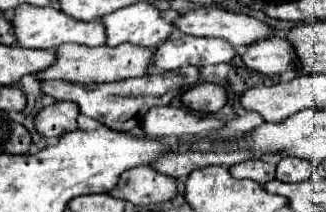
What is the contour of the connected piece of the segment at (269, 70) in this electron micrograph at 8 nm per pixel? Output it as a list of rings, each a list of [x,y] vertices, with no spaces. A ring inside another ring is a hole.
[[[275,35],[247,45],[241,59],[249,69],[263,75],[281,75],[295,69],[295,53],[291,43]]]

